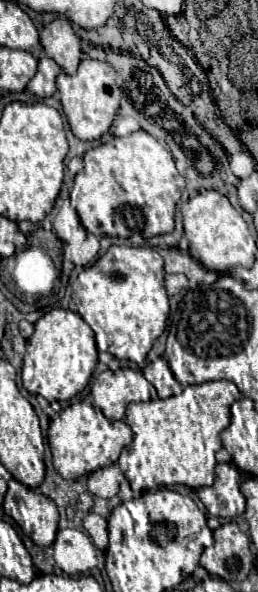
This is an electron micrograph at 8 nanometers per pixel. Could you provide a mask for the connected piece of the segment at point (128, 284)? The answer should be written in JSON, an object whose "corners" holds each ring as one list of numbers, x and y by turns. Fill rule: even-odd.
{"corners":[[110,247,104,257,94,265,84,269,78,279,72,283,74,295,78,301,78,313,96,333,98,351,106,351,116,359,126,359,140,363,146,359,152,343,164,333,168,321,168,297,164,289,164,259,158,251,146,247]]}

